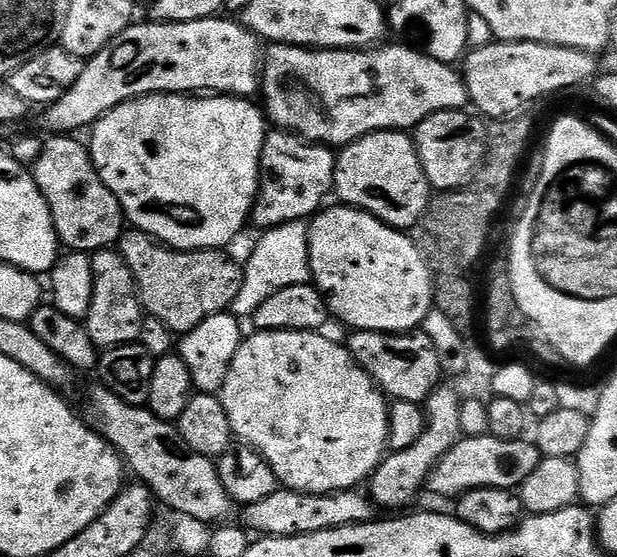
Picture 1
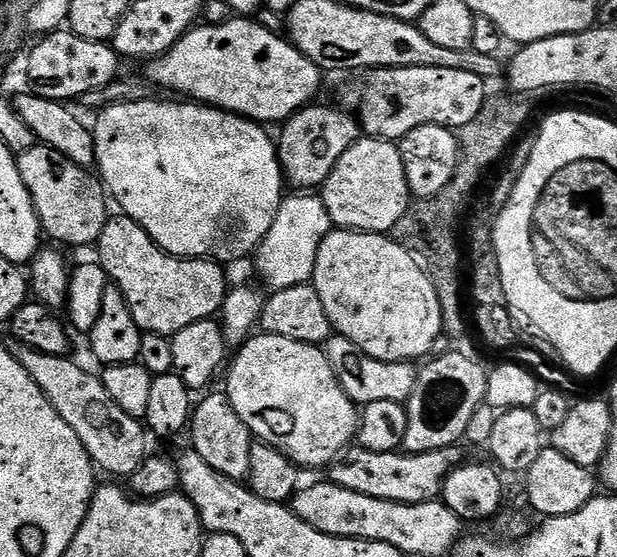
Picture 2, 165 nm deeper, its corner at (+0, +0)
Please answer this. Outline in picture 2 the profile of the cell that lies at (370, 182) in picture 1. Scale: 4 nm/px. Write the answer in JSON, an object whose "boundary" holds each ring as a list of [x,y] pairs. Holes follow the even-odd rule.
{"boundary":[[[362,138],[330,170],[330,178],[322,185],[326,214],[337,229],[350,232],[391,233],[393,226],[406,214],[410,193],[406,170],[402,170],[402,154],[391,140]]]}

